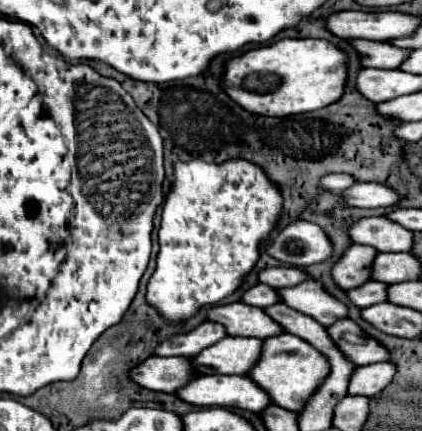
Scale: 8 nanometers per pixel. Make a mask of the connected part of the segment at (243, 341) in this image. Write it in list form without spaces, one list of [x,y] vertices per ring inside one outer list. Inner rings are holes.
[[[223,338],[193,358],[199,374],[249,374],[261,356],[261,338]]]

